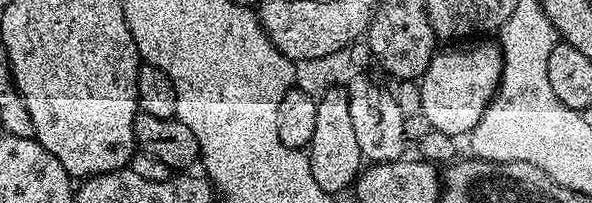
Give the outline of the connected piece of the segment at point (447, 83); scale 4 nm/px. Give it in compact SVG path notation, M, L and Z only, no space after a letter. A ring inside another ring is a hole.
M484 40L473 41L473 46L457 45L460 46L457 50L441 49L433 54L423 78L419 79L418 110L426 116L426 120L430 120L432 129L453 136L471 135L478 120L482 120L488 103L496 95L504 67L504 57L501 56L500 47L495 41L480 41Z

